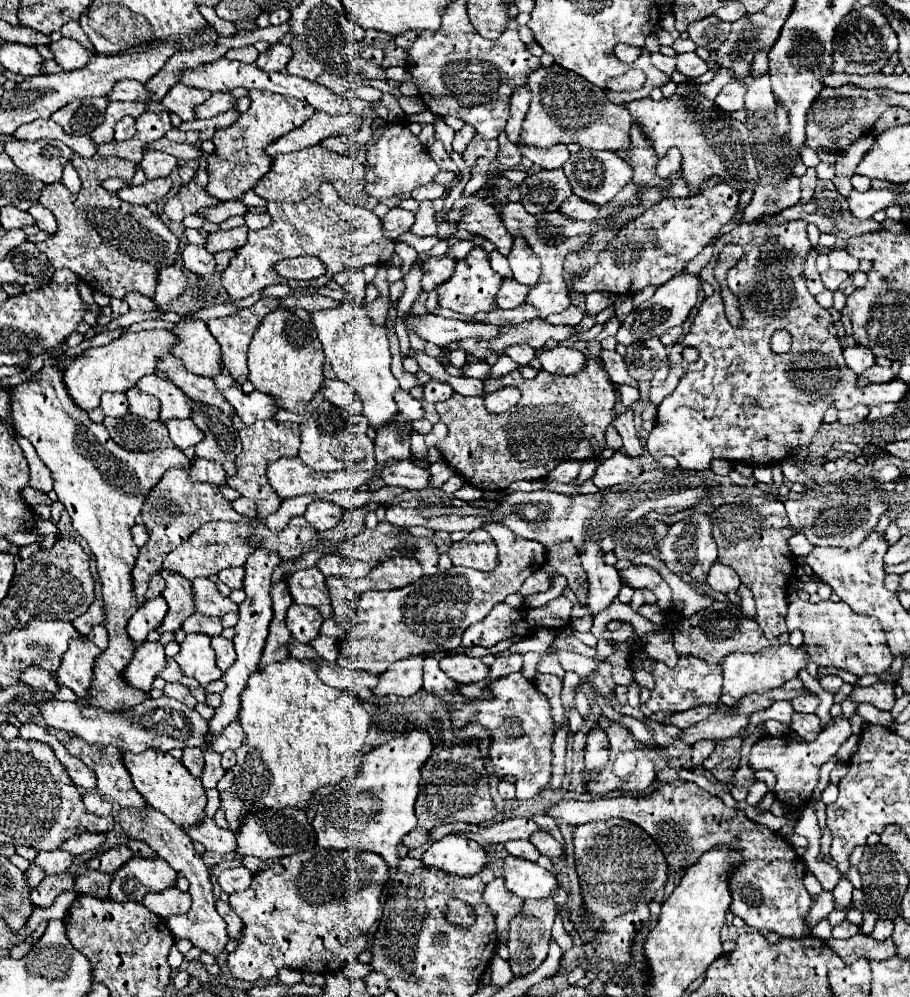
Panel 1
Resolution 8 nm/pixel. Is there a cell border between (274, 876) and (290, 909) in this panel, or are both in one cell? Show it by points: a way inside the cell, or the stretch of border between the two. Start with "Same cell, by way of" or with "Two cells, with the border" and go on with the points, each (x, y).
Same cell, by way of (287, 893)

